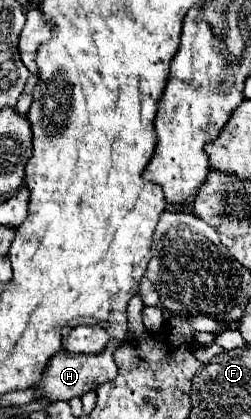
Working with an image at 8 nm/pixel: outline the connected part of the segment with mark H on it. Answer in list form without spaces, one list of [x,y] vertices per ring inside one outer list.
[[[109,341],[105,351],[99,353],[99,355],[71,355],[71,353],[65,353],[65,351],[55,353],[49,359],[39,383],[33,387],[35,397],[39,401],[69,401],[73,397],[81,397],[87,391],[95,391],[95,387],[99,387],[99,383],[115,379],[117,367],[115,367],[115,361],[113,361],[113,353],[115,353],[117,347],[119,347],[117,341]]]

